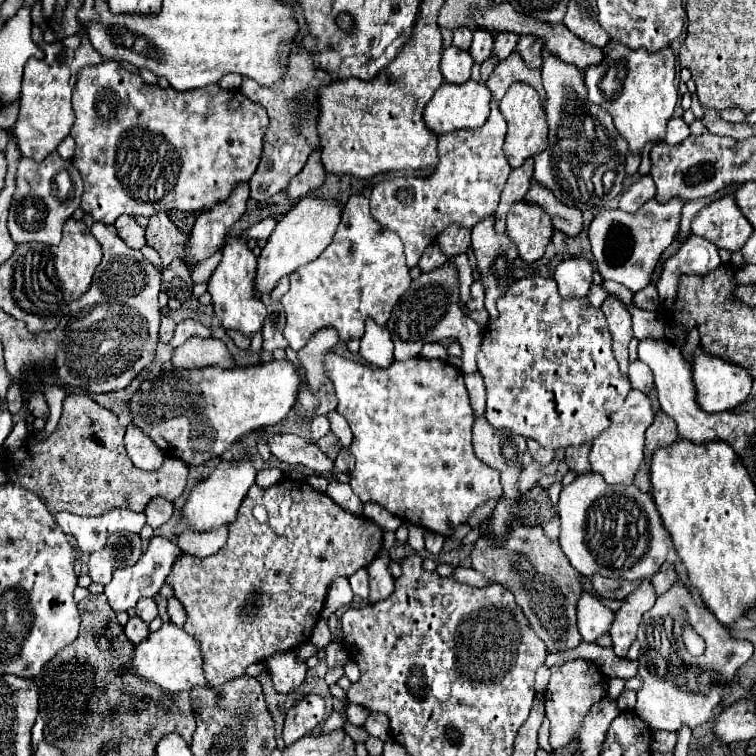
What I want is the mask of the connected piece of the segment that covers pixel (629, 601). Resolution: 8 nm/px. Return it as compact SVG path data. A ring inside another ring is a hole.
M648 579L642 581L640 587L622 601L622 607L616 611L616 619L610 627L610 635L614 643L612 649L618 657L626 657L632 641L636 639L636 629L642 621L642 615L654 605L654 601L656 601L656 593Z

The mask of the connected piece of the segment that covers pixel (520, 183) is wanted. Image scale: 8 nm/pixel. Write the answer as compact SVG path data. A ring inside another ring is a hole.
M526 159L524 165L518 169L512 169L508 183L500 195L500 203L496 209L496 229L498 233L506 231L506 213L514 205L514 201L520 201L528 189L530 189L530 179L532 179L532 169L534 169L534 159Z

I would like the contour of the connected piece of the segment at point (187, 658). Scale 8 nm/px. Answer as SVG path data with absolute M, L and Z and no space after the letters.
M170 621L164 623L158 631L150 633L150 637L134 649L134 659L132 659L134 671L144 681L152 681L170 693L190 691L196 685L206 685L202 663L204 663L204 657L202 657L198 641L190 637L182 627Z

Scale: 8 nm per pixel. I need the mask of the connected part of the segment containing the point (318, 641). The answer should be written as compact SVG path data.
M322 617L318 619L318 623L316 623L314 631L312 631L310 641L312 641L312 645L314 645L316 649L320 649L320 645L330 645L332 641L336 641L336 637L334 637L334 633L330 631L326 619L322 619Z

